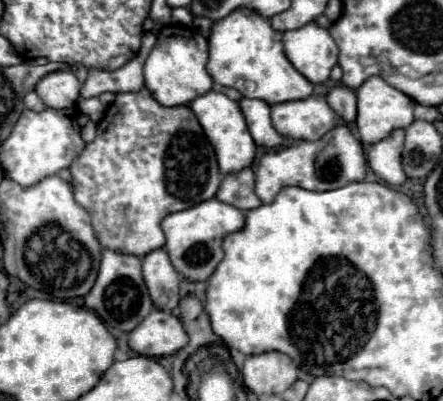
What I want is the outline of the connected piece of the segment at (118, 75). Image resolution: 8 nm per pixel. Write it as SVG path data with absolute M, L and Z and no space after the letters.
M145 33L139 53L127 65L123 65L123 67L119 67L115 71L89 69L87 79L81 85L79 101L89 99L89 97L99 97L105 91L109 91L109 93L125 93L125 91L143 89L143 85L145 85L145 81L143 81L143 65L145 65L145 59L147 59L147 55L149 55L149 51L153 49L155 43L157 43L157 37L153 33Z

